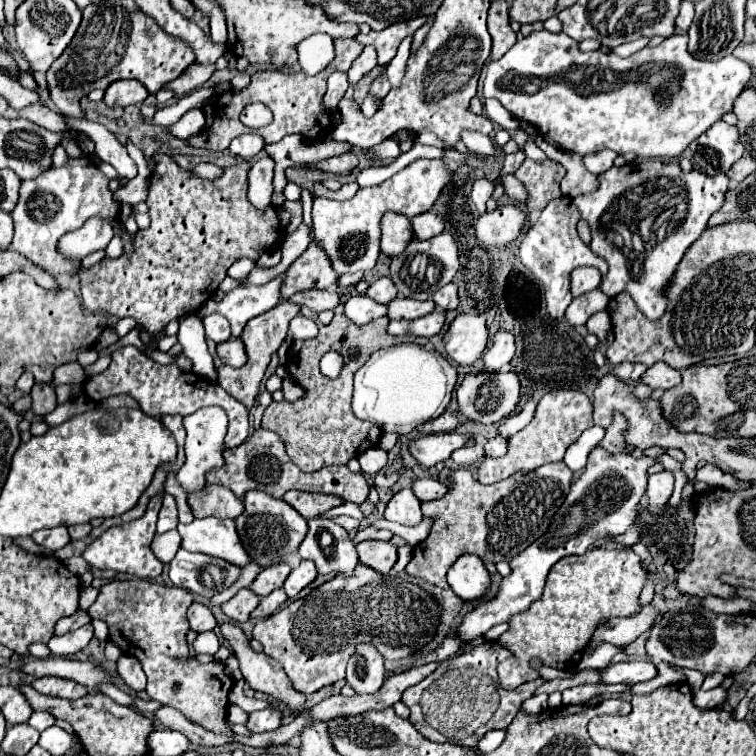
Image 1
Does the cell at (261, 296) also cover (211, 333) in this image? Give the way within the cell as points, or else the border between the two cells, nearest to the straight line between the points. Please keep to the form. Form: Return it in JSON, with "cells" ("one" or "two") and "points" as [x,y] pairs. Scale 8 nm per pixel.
{"cells":"two","points":[[203,318],[214,313],[222,314],[230,323],[233,338]]}

